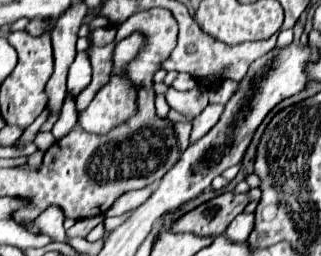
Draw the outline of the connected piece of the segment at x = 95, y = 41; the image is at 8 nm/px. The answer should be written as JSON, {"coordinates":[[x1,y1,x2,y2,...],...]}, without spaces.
{"coordinates":[[117,27,112,28,98,28,90,34,90,42,92,45,103,47,115,39]]}

